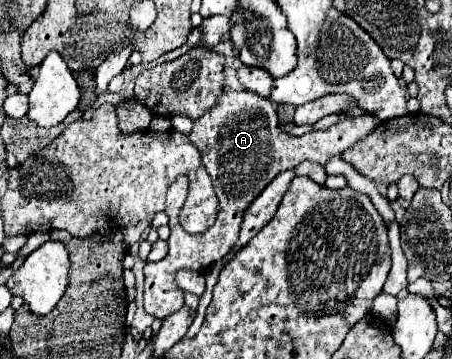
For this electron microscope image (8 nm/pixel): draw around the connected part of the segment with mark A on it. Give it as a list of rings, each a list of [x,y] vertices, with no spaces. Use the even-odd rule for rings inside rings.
[[[223,89],[221,99],[217,99],[217,107],[205,111],[199,119],[193,121],[193,129],[189,133],[189,141],[199,149],[203,157],[203,165],[213,179],[215,193],[219,197],[219,217],[213,227],[205,233],[189,235],[181,229],[177,217],[179,209],[188,194],[188,181],[186,176],[180,175],[169,185],[165,213],[169,215],[171,235],[167,239],[169,253],[157,263],[145,265],[145,291],[143,291],[143,307],[153,317],[167,317],[173,311],[183,307],[183,291],[175,283],[175,273],[179,269],[191,271],[207,271],[215,261],[225,257],[231,245],[237,241],[239,225],[247,205],[277,177],[277,173],[297,167],[303,161],[315,161],[325,165],[329,159],[341,155],[353,143],[365,139],[379,123],[373,115],[363,115],[355,119],[345,119],[329,129],[313,131],[301,137],[293,137],[283,133],[277,127],[277,113],[273,103],[267,97],[251,95],[249,91],[227,91]]]

